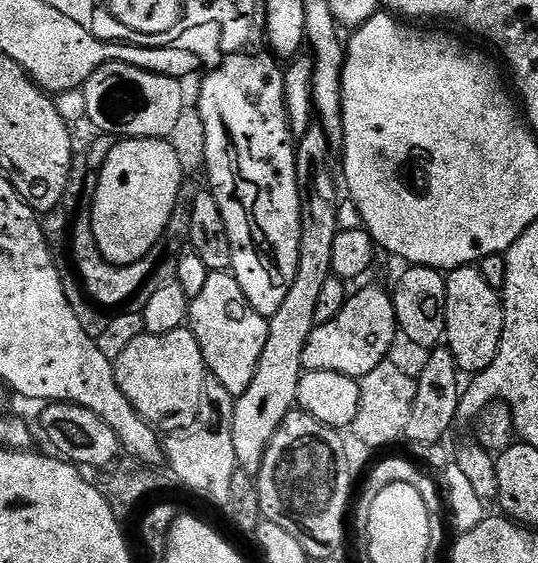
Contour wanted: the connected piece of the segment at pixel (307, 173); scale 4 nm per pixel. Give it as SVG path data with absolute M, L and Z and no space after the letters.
M319 126L308 128L306 134L299 137L296 146L302 214L298 270L294 274L294 286L290 286L290 294L286 294L286 302L282 302L278 314L267 317L268 337L262 349L262 358L258 358L254 382L250 382L246 394L236 397L234 406L234 458L238 468L253 477L259 476L262 458L266 458L266 450L286 414L297 407L298 382L305 374L302 350L306 350L306 342L317 326L314 314L318 297L322 295L326 282L333 279L330 262L334 238L340 233L340 223L336 200L338 176L332 173L332 152L333 145L329 144L328 136Z

